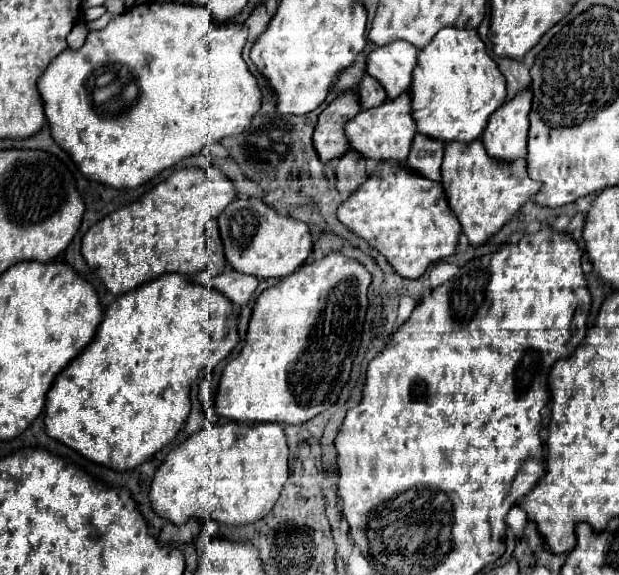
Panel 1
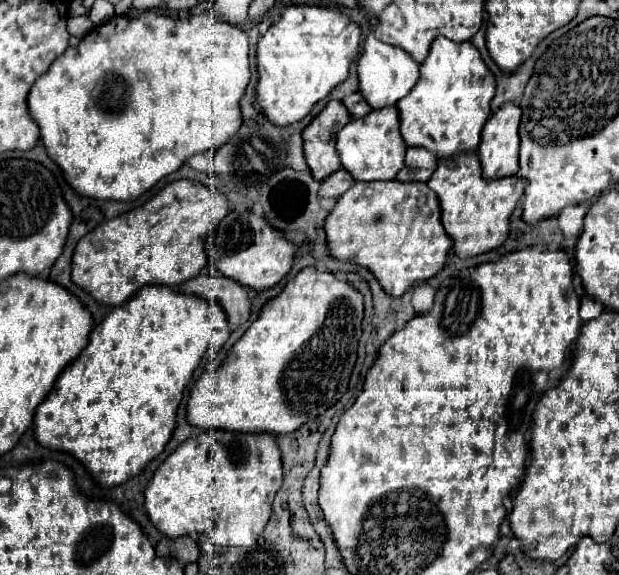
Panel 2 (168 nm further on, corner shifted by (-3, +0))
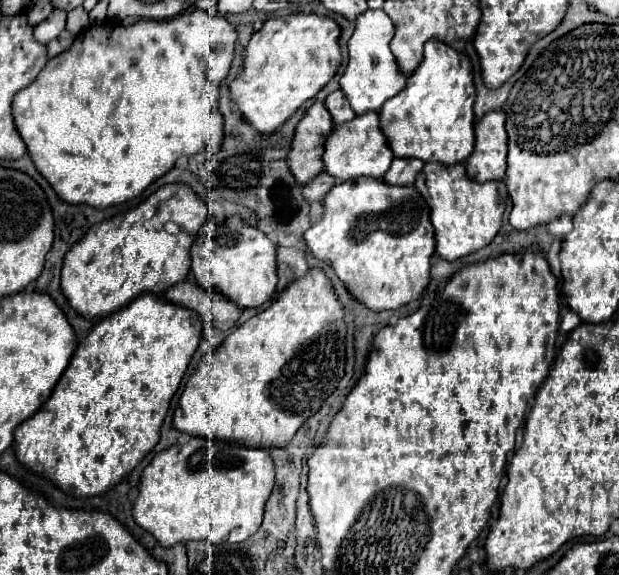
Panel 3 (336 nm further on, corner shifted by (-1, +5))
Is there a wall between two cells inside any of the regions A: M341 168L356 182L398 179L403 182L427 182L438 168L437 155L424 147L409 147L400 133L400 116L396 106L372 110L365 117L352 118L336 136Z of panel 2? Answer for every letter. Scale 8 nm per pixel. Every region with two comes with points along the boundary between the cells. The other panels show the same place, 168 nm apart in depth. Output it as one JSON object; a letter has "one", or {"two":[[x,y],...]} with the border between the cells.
{"A":{"two":[[407,146],[403,167],[395,175],[396,177]]}}

